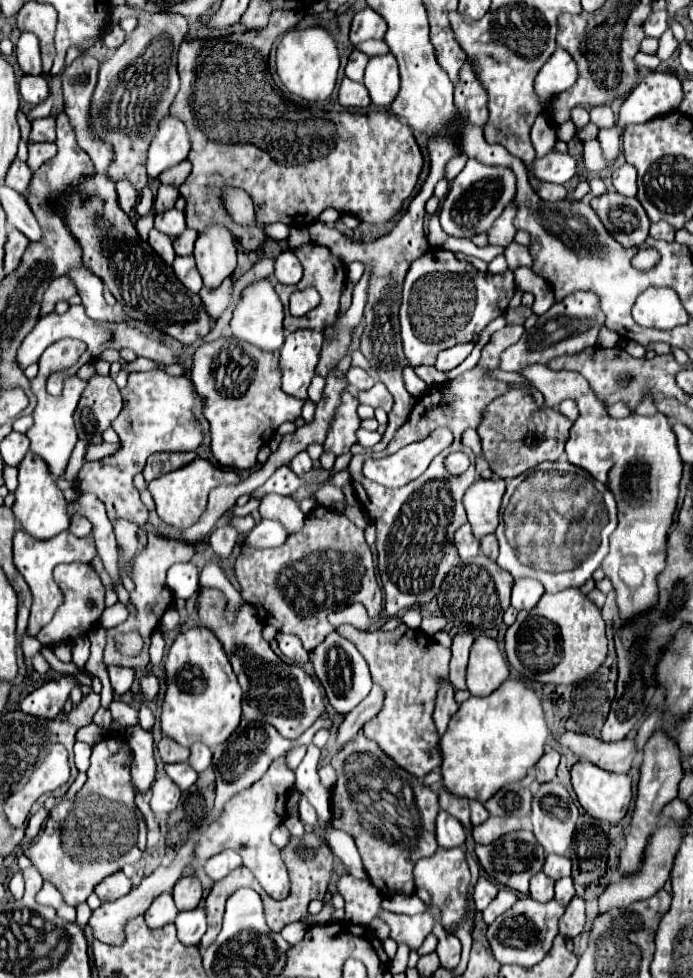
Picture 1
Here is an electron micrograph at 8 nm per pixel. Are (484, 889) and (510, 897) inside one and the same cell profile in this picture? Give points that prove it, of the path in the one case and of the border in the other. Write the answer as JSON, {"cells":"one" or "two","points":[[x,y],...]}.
{"cells":"two","points":[[479,913],[481,911],[484,911],[488,907],[488,904],[490,904],[490,902],[492,902],[492,900],[498,895],[500,886]]}

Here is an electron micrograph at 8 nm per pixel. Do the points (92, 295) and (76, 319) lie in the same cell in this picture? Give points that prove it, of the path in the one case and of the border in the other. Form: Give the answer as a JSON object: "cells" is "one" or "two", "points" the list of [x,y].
{"cells":"two","points":[[81,303],[84,305],[86,314],[92,320],[108,321],[111,323],[120,323],[128,321]]}

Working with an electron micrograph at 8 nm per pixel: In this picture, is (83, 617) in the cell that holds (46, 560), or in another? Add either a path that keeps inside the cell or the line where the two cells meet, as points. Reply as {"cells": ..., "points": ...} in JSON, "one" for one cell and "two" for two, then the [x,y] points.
{"cells":"two","points":[[43,628],[54,619],[58,608],[65,600],[62,589],[57,585],[53,577],[53,571],[56,569],[56,566],[72,563],[92,565]]}

